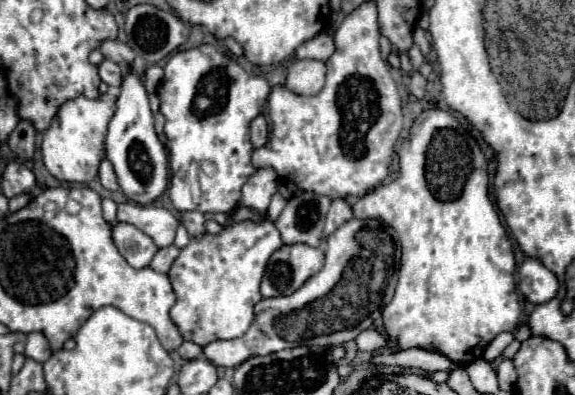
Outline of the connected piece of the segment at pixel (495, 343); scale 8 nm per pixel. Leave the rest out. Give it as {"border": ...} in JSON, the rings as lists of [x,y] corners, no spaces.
{"border":[[[502,332],[502,334],[498,334],[490,344],[488,344],[488,348],[486,348],[486,352],[484,352],[484,358],[486,360],[496,360],[498,356],[502,356],[502,350],[510,344],[514,340],[514,336],[510,334],[510,332]]]}

